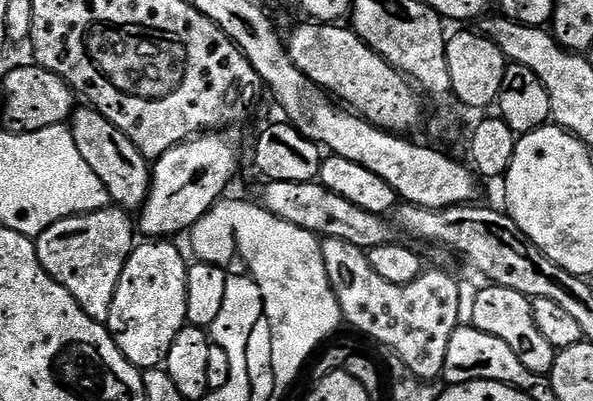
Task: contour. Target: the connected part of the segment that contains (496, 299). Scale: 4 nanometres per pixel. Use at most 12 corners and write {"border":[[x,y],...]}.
{"border":[[491,283],[470,324],[551,374],[558,350],[534,324],[532,298]]}

